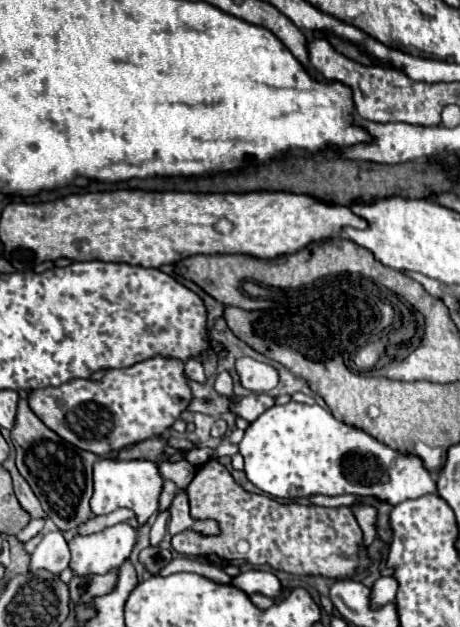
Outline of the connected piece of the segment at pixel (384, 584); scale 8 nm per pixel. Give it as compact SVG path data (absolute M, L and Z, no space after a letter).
M379 577L371 587L371 597L369 597L371 609L381 609L383 605L393 603L395 593L397 593L397 581L393 577Z

